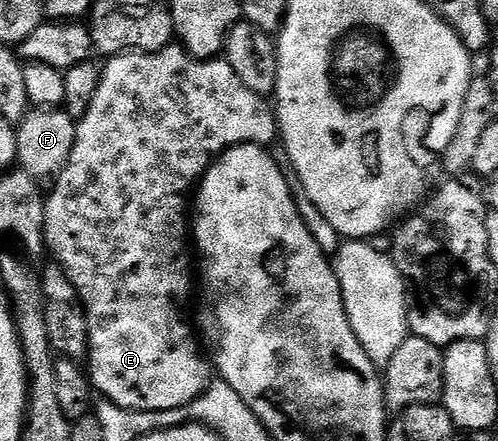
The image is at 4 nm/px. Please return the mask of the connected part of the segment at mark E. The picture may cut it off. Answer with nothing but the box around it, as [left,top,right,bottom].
[45,45,279,411]

